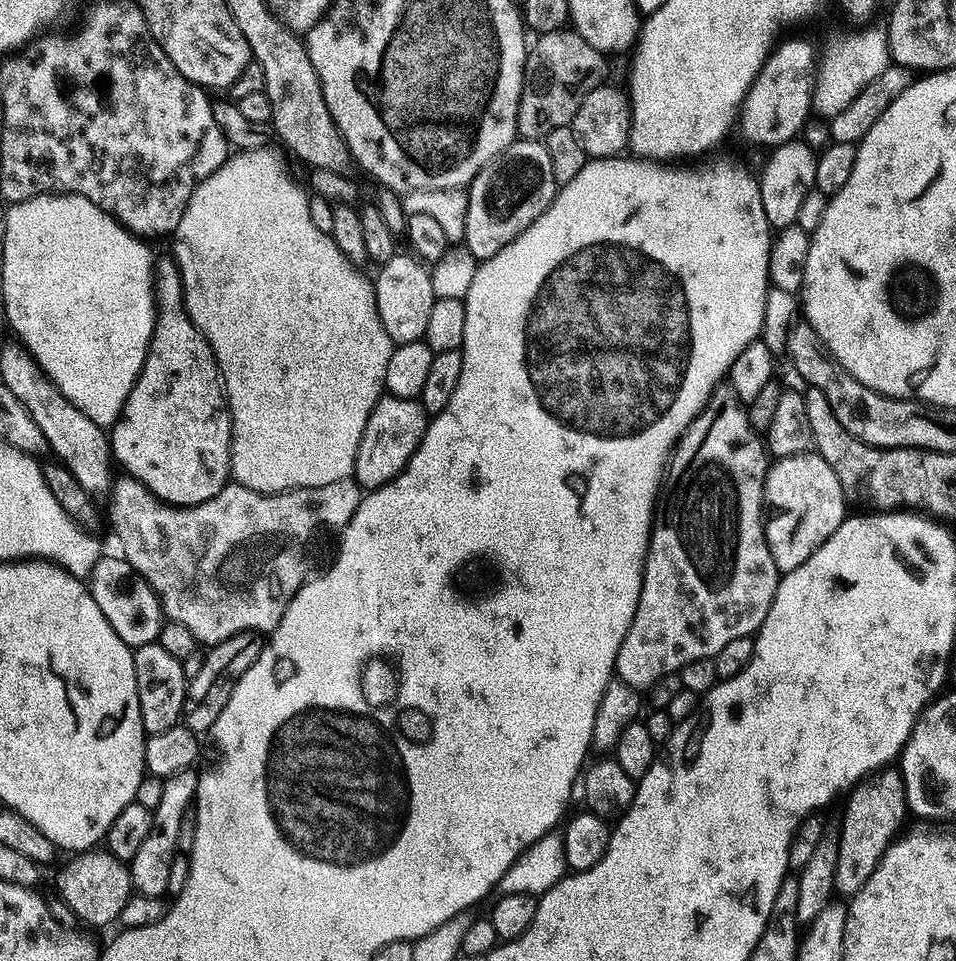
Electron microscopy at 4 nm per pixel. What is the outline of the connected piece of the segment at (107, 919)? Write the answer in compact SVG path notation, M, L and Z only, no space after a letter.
M133 802L126 805L122 814L114 818L106 837L106 845L112 852L100 852L101 850L89 850L73 855L72 860L56 876L55 891L64 899L64 907L70 913L73 912L80 920L88 924L113 924L119 921L122 914L122 906L134 894L132 887L132 874L129 865L138 854L142 842L146 842L146 834L152 829L153 809L150 810L141 802Z

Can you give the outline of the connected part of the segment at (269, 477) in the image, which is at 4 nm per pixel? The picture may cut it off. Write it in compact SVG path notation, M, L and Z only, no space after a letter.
M267 146L256 149L236 150L224 161L222 167L214 170L198 187L190 198L186 210L182 214L182 222L178 222L172 240L171 255L176 261L176 266L180 270L180 281L184 283L184 309L188 311L188 316L196 324L196 328L208 339L208 345L212 348L212 353L216 359L216 364L220 368L220 379L224 385L224 395L228 397L228 413L232 416L232 463L230 465L230 476L235 483L246 486L255 492L288 492L292 488L309 488L310 486L326 486L326 482L338 482L349 479L356 470L356 455L358 446L362 442L362 434L366 430L366 422L374 410L381 396L385 395L384 379L386 378L386 366L390 363L390 354L394 347L390 334L386 334L386 326L382 326L382 318L376 309L376 285L371 279L368 280L359 272L361 270L350 258L338 248L329 233L318 230L314 222L310 222L310 206L308 205L309 193L303 192L296 185L294 177L288 173L288 164L284 161L285 153L279 147Z

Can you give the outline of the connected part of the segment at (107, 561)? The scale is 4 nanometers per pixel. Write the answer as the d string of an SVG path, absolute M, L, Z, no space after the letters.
M101 555L90 577L90 591L94 602L98 602L98 610L106 614L106 622L114 626L118 638L122 638L129 648L135 650L159 641L162 623L160 600L148 581L139 576L123 555Z

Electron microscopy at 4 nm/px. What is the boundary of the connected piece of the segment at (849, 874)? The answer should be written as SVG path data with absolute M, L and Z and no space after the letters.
M885 766L865 776L847 793L846 798L848 798L848 805L844 808L844 821L841 822L840 828L838 827L840 849L838 850L838 870L834 870L834 882L836 892L844 895L841 897L851 898L858 890L862 890L862 886L866 886L866 878L874 874L882 854L901 831L900 823L903 822L904 816L906 817L908 799L904 793L904 779L900 777L899 767L896 766Z

